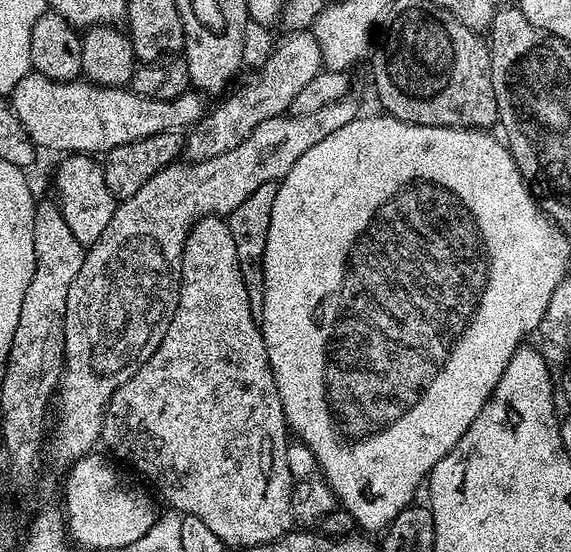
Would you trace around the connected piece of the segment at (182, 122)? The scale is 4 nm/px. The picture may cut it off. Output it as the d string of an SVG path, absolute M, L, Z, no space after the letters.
M35 70L21 76L18 86L10 94L10 107L36 148L49 148L59 154L106 154L126 142L150 138L150 134L191 129L206 115L203 102L201 93L195 90L187 90L173 100L155 100L140 96L127 87L104 87L87 78L56 81Z

